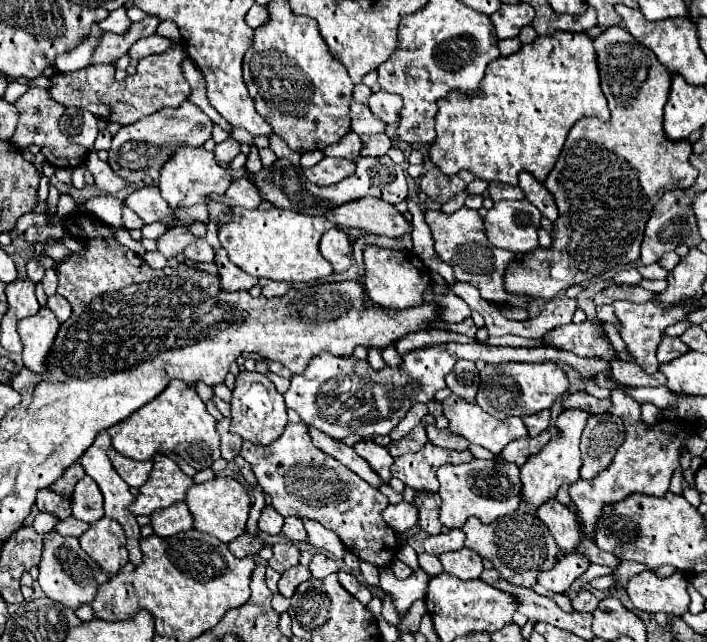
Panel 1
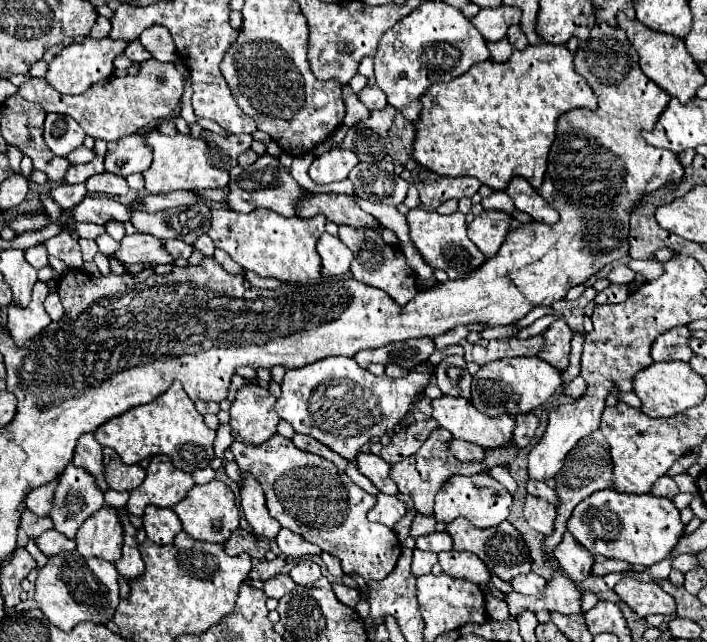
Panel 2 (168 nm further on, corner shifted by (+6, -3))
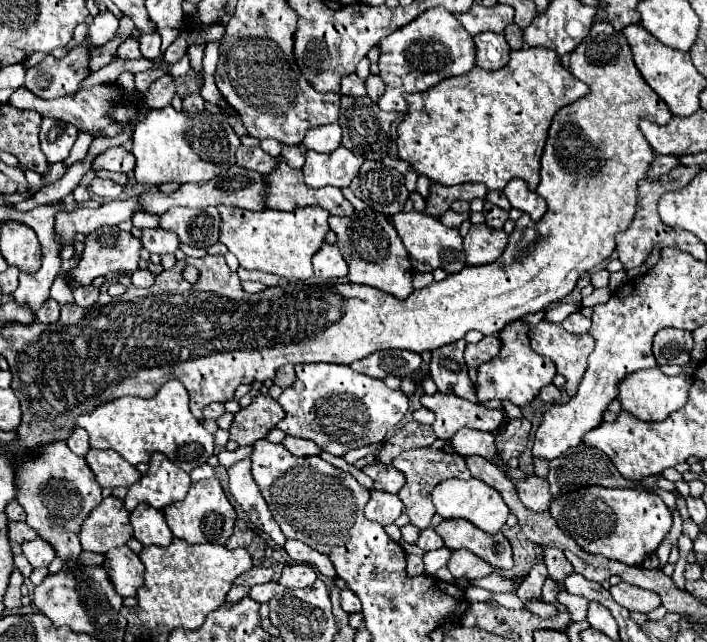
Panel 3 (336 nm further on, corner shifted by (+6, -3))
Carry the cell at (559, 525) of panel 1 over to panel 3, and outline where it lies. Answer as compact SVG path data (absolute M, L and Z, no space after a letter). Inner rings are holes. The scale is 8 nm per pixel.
M530 474L526 482L516 482L516 490L520 496L520 502L532 510L532 512L548 512L550 510L550 490L546 486L546 480Z

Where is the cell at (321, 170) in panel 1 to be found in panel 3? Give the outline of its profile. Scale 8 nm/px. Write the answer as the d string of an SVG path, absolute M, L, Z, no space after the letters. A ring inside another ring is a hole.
M344 146L336 148L330 154L318 154L314 150L308 150L302 172L306 184L312 188L322 188L322 186L346 188L350 180L358 174L362 164L364 158L356 156Z

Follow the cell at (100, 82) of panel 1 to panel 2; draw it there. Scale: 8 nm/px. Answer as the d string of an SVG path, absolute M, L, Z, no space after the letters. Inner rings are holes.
M150 58L140 64L138 76L126 76L126 78L110 76L104 82L90 86L90 90L78 96L66 96L56 92L44 78L30 78L18 88L18 94L28 102L38 102L44 108L44 112L58 112L72 116L84 128L84 132L94 140L110 142L134 134L150 126L152 122L170 116L180 102L182 88L184 80L174 64L164 64Z

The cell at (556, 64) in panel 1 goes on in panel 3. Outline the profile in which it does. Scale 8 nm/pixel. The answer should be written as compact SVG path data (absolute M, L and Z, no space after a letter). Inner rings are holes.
M522 48L510 52L510 62L494 72L474 66L468 74L442 80L438 86L406 96L408 114L398 126L398 156L418 174L444 186L482 182L488 190L504 190L512 178L526 180L530 190L540 184L540 156L548 138L548 126L556 110L586 96L590 88L576 80L560 62L560 56L548 48Z

